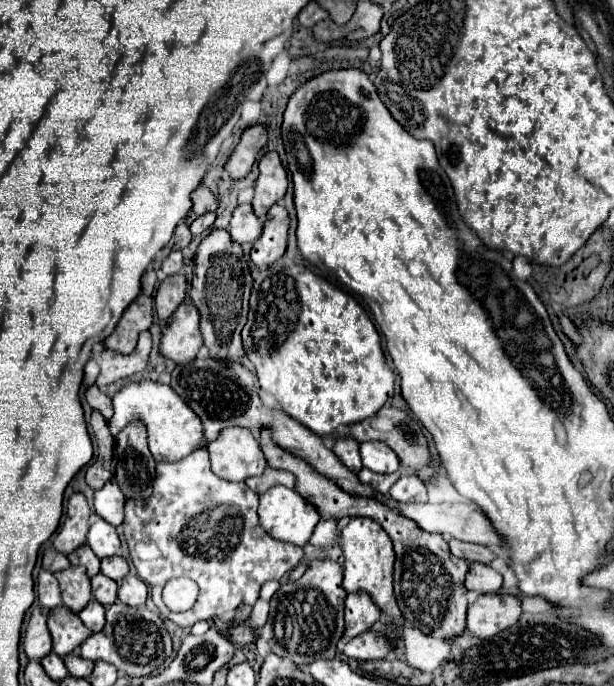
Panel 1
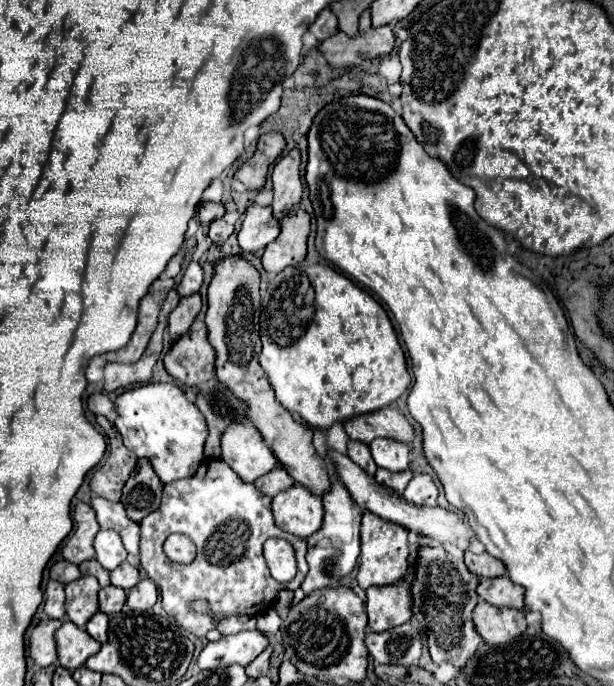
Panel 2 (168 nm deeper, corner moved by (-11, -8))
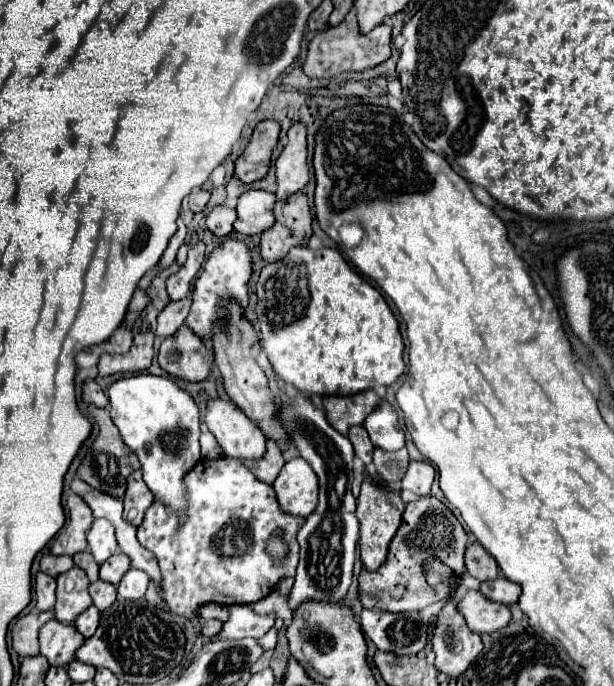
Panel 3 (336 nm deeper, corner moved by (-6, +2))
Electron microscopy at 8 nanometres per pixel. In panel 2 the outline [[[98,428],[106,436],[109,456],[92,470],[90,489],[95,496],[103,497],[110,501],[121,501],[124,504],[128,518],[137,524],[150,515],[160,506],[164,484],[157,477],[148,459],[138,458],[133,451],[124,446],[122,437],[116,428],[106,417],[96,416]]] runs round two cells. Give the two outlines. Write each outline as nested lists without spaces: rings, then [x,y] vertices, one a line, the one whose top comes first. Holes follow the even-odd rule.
[[[96,416],[98,428],[106,436],[109,456],[92,470],[90,489],[95,496],[110,501],[121,501],[126,484],[138,462],[138,456],[124,446],[122,437],[106,417]]]
[[[139,458],[135,471],[132,471],[124,484],[121,502],[128,518],[137,524],[160,506],[164,484],[157,477],[148,459]]]

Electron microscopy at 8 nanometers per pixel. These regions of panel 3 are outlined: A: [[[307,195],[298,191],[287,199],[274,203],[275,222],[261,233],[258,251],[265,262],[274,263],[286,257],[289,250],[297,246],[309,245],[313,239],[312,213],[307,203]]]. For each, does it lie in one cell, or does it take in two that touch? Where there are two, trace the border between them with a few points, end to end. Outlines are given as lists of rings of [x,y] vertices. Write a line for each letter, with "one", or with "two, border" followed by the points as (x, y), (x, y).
A: one

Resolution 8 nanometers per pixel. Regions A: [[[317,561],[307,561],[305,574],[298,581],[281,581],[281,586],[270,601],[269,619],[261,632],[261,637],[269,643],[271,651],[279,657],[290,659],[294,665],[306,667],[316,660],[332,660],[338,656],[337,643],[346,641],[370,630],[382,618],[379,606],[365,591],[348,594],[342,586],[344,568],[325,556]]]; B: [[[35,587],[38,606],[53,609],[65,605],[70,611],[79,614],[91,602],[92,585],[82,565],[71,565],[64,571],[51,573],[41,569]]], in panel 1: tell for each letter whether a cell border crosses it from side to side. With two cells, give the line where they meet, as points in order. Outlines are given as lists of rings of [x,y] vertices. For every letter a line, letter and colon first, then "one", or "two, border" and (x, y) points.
A: two, border (348, 594), (344, 599), (344, 630), (341, 635), (342, 639)
B: two, border (54, 573), (53, 575), (59, 586), (62, 604)

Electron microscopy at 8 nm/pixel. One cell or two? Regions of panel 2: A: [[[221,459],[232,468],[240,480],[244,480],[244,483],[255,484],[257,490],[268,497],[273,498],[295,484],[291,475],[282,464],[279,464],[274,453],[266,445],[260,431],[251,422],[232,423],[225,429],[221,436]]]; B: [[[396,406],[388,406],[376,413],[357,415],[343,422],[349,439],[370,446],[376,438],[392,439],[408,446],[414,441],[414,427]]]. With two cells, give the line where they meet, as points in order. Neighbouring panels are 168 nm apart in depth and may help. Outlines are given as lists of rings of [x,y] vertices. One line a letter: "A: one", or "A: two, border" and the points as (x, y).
A: two, border (278, 464), (266, 474), (262, 474), (255, 483)
B: one

